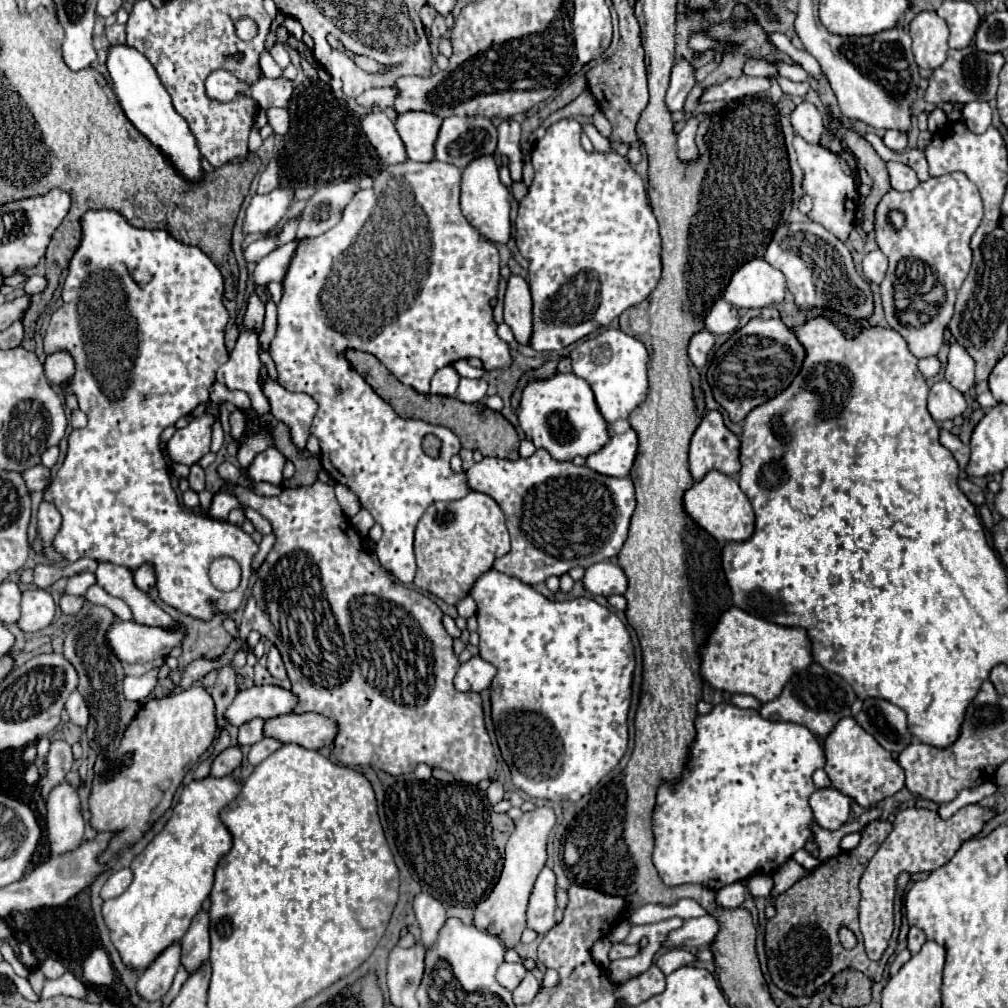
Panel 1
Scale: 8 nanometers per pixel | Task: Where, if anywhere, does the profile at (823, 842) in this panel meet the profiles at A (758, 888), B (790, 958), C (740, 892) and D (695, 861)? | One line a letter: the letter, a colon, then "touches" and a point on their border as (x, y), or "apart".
A: apart
B: touches (830, 857)
C: apart
D: touches (809, 829)

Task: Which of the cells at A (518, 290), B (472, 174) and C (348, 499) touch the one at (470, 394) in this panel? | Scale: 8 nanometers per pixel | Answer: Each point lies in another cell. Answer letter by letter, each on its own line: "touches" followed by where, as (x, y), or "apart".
A: apart
B: apart
C: apart

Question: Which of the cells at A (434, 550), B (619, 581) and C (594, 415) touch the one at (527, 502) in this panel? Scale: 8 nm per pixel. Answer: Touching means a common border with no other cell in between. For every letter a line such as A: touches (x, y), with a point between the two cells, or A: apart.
A: touches (504, 517)
B: touches (600, 561)
C: touches (553, 457)

